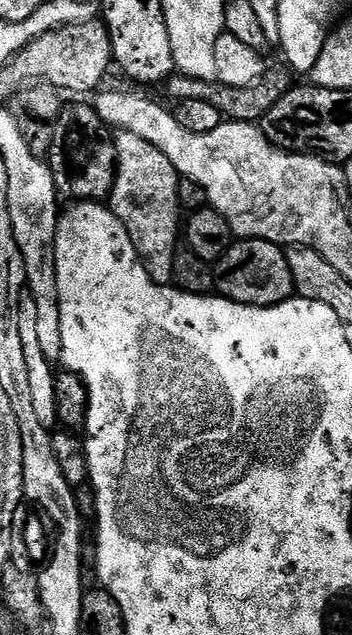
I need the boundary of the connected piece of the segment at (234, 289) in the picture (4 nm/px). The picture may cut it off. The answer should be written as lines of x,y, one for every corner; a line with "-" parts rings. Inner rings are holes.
260,238
232,241
231,247
213,266
215,290
222,297
242,306
276,306
295,294
293,272
289,272
289,260
284,247
276,242

